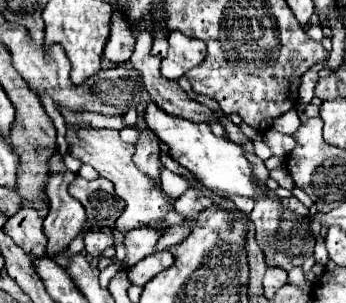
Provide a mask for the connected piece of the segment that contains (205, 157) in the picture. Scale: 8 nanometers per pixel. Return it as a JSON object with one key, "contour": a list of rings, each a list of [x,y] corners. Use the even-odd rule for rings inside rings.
{"contour":[[[152,103],[146,107],[146,123],[148,127],[170,147],[170,157],[176,159],[184,169],[194,173],[194,177],[210,191],[216,193],[234,193],[240,197],[256,199],[258,195],[268,195],[276,201],[282,201],[272,189],[260,183],[254,173],[250,161],[244,157],[244,151],[238,143],[230,141],[228,137],[216,137],[206,123],[192,123],[182,117],[172,117],[162,109],[154,107]]]}

